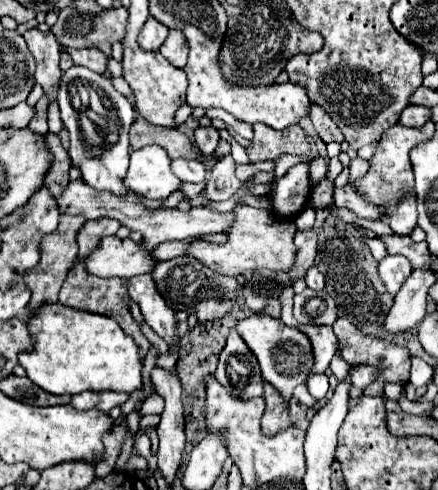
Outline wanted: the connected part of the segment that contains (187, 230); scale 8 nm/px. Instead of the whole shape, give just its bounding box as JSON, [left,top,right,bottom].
[58,178,232,250]

